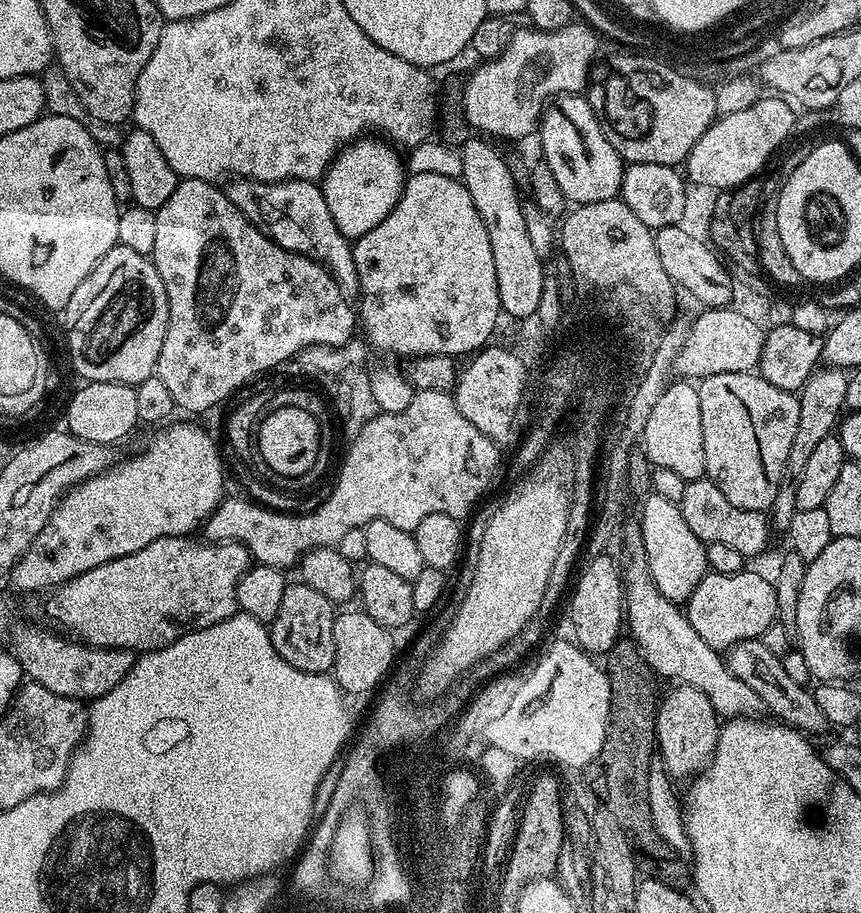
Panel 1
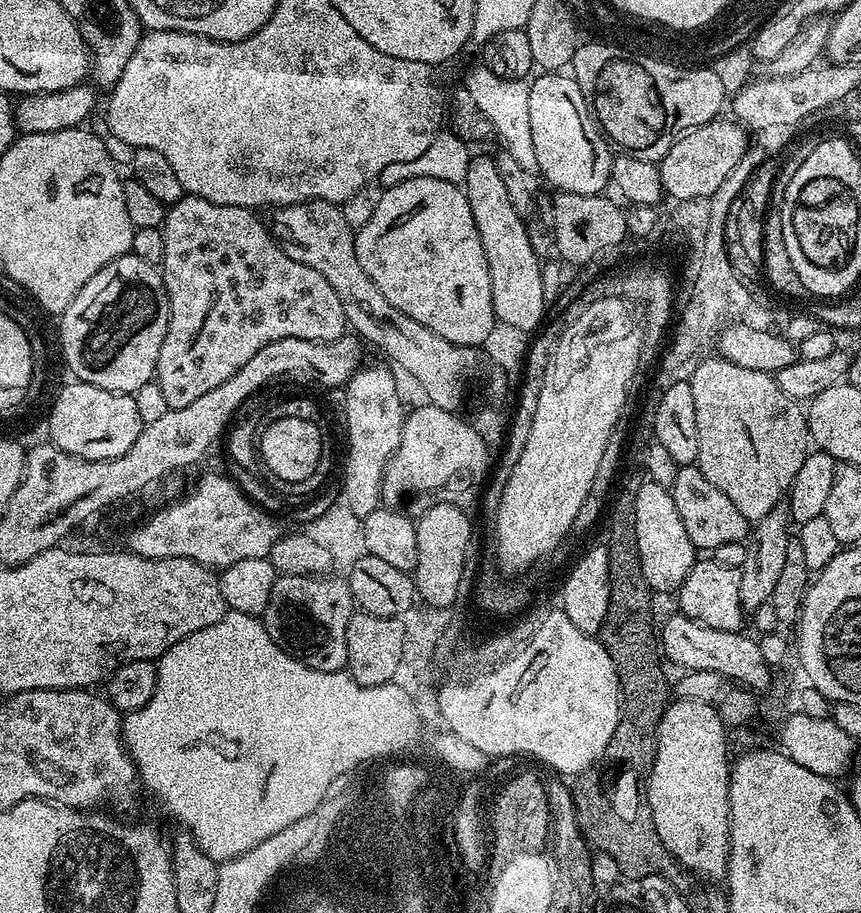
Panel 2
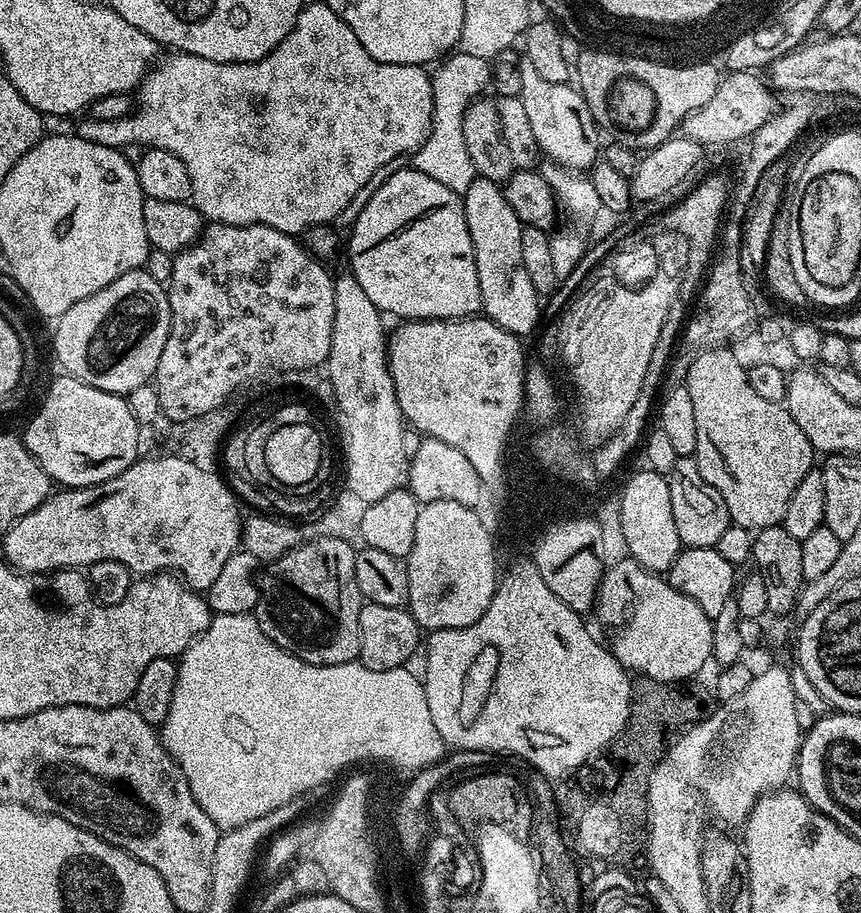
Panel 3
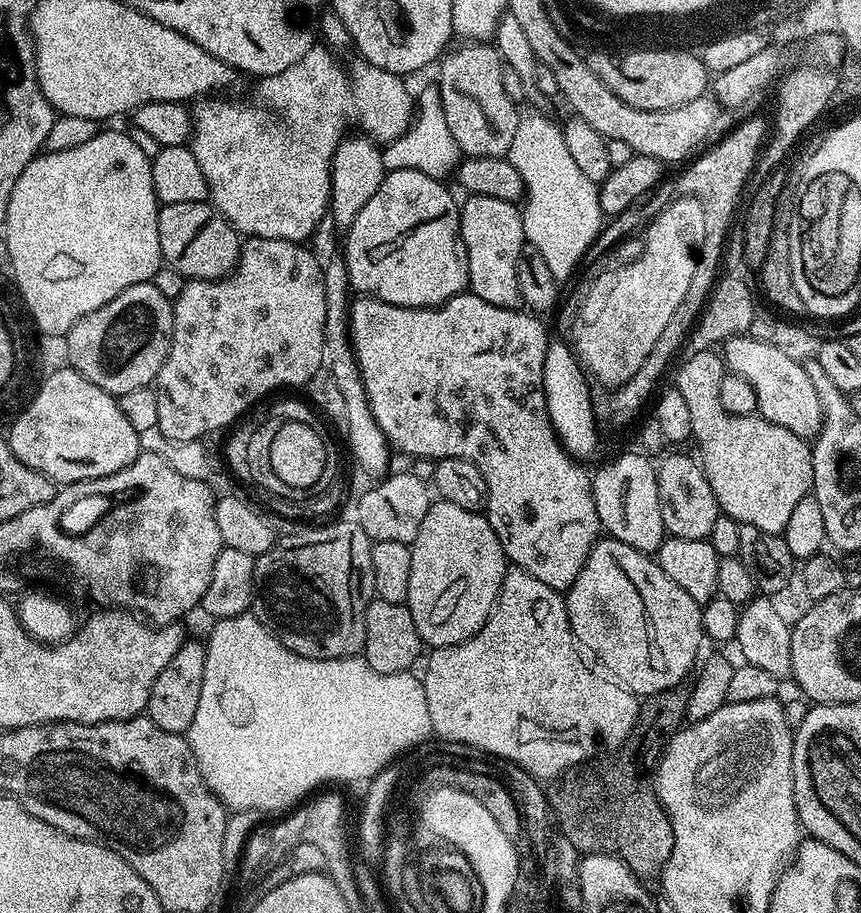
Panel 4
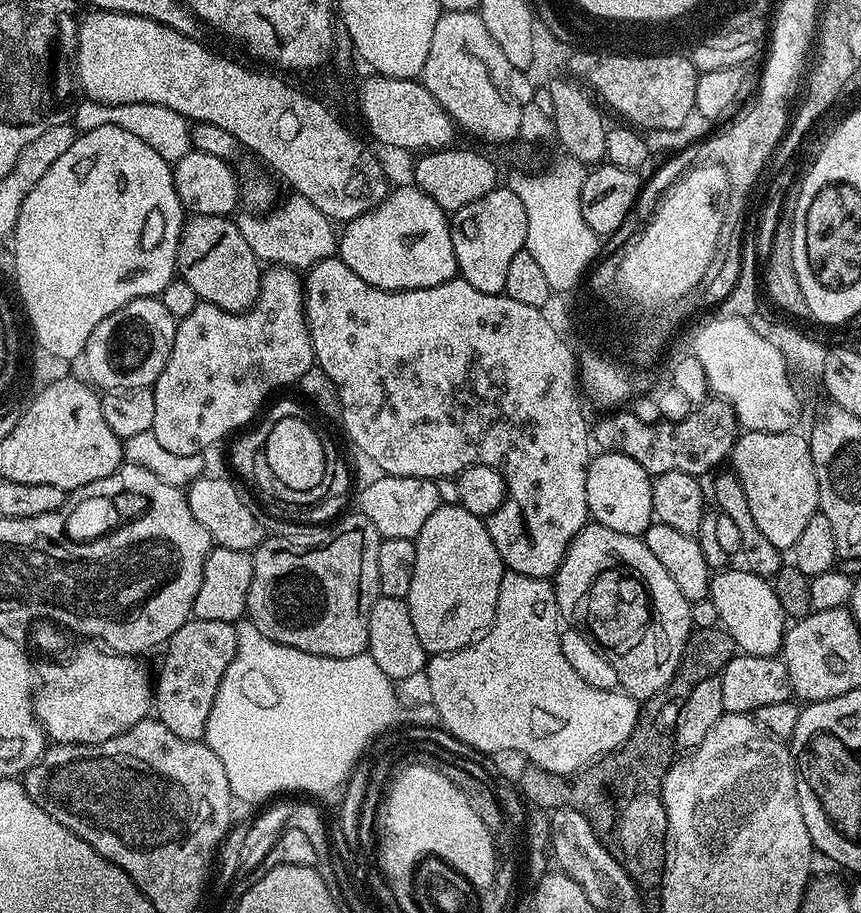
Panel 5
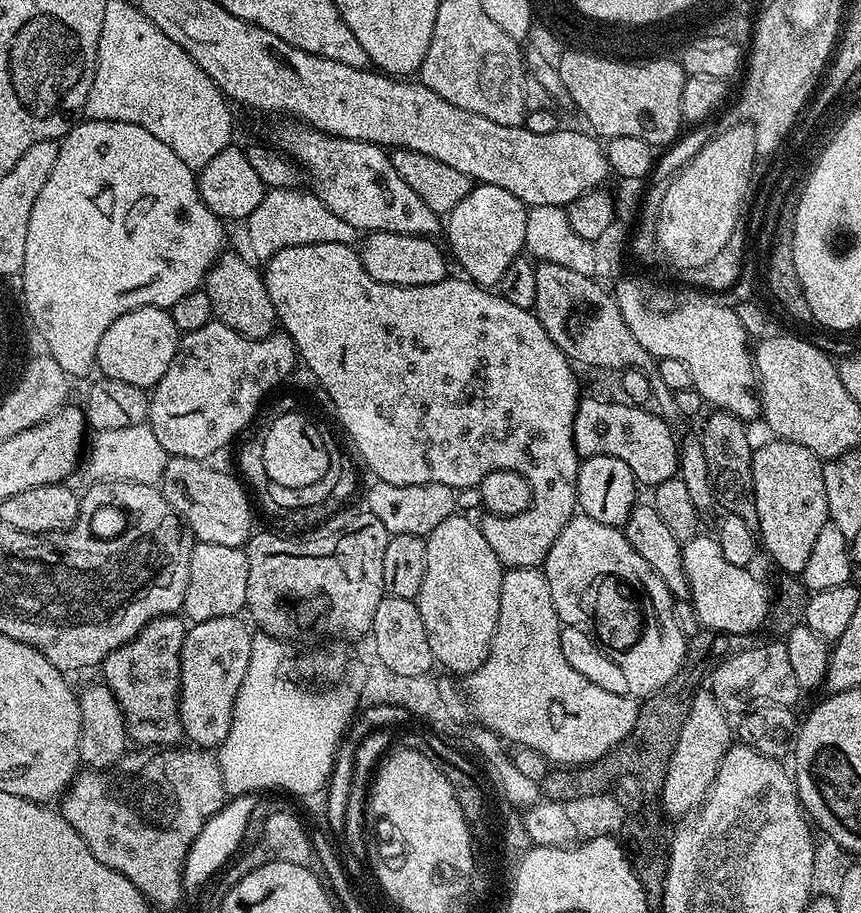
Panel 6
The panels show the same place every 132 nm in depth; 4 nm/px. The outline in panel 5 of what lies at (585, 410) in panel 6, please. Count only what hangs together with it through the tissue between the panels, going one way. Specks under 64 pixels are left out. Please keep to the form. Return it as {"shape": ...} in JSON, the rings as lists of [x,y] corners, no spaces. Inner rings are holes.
{"shape":[[[709,398],[703,404],[693,407],[692,413],[678,422],[661,420],[659,424],[641,422],[634,418],[630,410],[612,410],[607,414],[600,414],[597,420],[593,419],[590,424],[590,440],[593,445],[597,444],[600,452],[613,452],[614,454],[626,454],[626,458],[634,458],[642,470],[655,478],[662,474],[670,474],[670,470],[678,470],[682,474],[690,474],[697,478],[704,478],[707,472],[715,473],[719,464],[729,459],[732,448],[738,443],[738,425],[736,415],[730,406],[730,402],[719,398]]]}

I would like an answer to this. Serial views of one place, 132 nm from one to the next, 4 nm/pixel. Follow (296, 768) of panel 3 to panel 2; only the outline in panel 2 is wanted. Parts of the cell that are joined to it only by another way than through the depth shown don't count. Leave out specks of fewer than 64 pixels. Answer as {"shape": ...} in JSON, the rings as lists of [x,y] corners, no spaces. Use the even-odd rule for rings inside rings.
{"shape":[[[231,610],[225,611],[222,619],[214,622],[214,626],[206,626],[206,630],[198,630],[182,642],[174,642],[170,650],[160,655],[155,661],[156,685],[154,686],[154,698],[146,702],[138,710],[127,713],[122,720],[122,735],[124,745],[128,747],[128,753],[136,764],[138,780],[152,791],[152,796],[158,803],[164,804],[168,812],[180,824],[185,824],[187,835],[192,837],[196,844],[206,853],[211,860],[227,862],[236,856],[246,854],[258,842],[266,842],[270,834],[278,834],[278,830],[286,830],[290,822],[298,822],[298,818],[306,818],[324,800],[330,785],[336,782],[344,772],[352,768],[359,769],[373,753],[384,752],[385,749],[400,748],[416,736],[416,714],[412,704],[405,697],[405,691],[396,684],[379,684],[378,686],[362,686],[348,675],[342,672],[319,672],[308,668],[300,661],[293,658],[289,652],[283,652],[270,638],[270,634],[264,628],[261,617],[242,614]]]}

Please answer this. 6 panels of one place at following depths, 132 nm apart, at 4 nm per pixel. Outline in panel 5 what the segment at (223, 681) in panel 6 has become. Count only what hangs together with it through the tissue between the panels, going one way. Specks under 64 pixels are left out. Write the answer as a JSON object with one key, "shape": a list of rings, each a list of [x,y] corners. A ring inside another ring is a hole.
{"shape":[[[193,618],[174,630],[163,649],[160,673],[154,676],[154,716],[166,730],[178,734],[178,738],[203,741],[210,706],[214,706],[214,694],[218,694],[226,668],[234,662],[237,646],[233,622],[206,622]]]}

